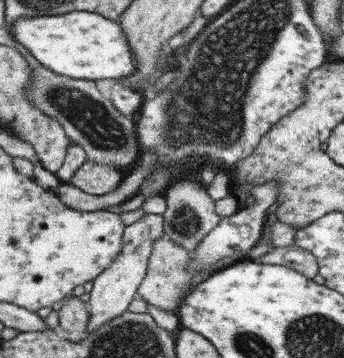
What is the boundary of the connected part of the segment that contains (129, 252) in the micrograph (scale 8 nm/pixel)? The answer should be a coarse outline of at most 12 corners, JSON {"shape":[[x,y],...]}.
{"shape":[[161,215],[123,229],[120,251],[93,280],[88,334],[121,315],[142,281]]}

